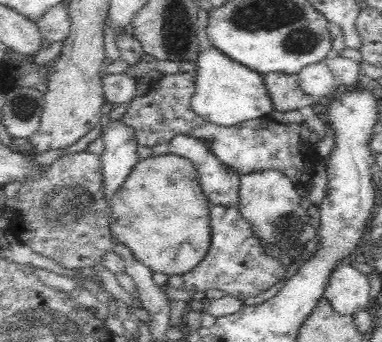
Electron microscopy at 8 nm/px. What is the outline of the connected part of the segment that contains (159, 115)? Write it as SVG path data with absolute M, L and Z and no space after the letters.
M176 72L175 74L165 74L162 79L151 84L150 89L143 96L135 96L128 103L128 108L121 119L124 125L132 128L134 138L139 146L152 148L154 145L169 142L173 137L185 135L202 140L210 146L212 153L228 168L234 169L240 175L247 175L256 171L274 169L282 171L292 182L296 183L296 188L300 193L308 191L308 184L313 179L314 169L308 161L308 155L302 151L304 149L303 138L301 137L301 124L280 124L279 122L268 122L264 118L241 121L232 126L221 126L209 122L196 115L191 108L191 97L194 91L195 76L188 73Z

